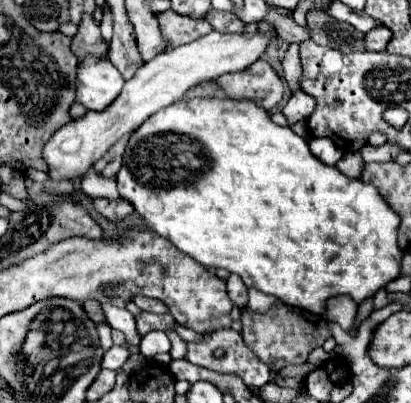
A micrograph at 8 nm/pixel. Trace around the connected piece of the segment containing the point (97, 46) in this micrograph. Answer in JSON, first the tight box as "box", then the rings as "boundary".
{"box":[72,16,106,60],"boundary":[[[84,16],[82,24],[78,26],[78,34],[72,38],[72,52],[78,60],[84,56],[102,56],[106,54],[106,42],[100,36],[100,26],[96,24],[94,18]]]}

